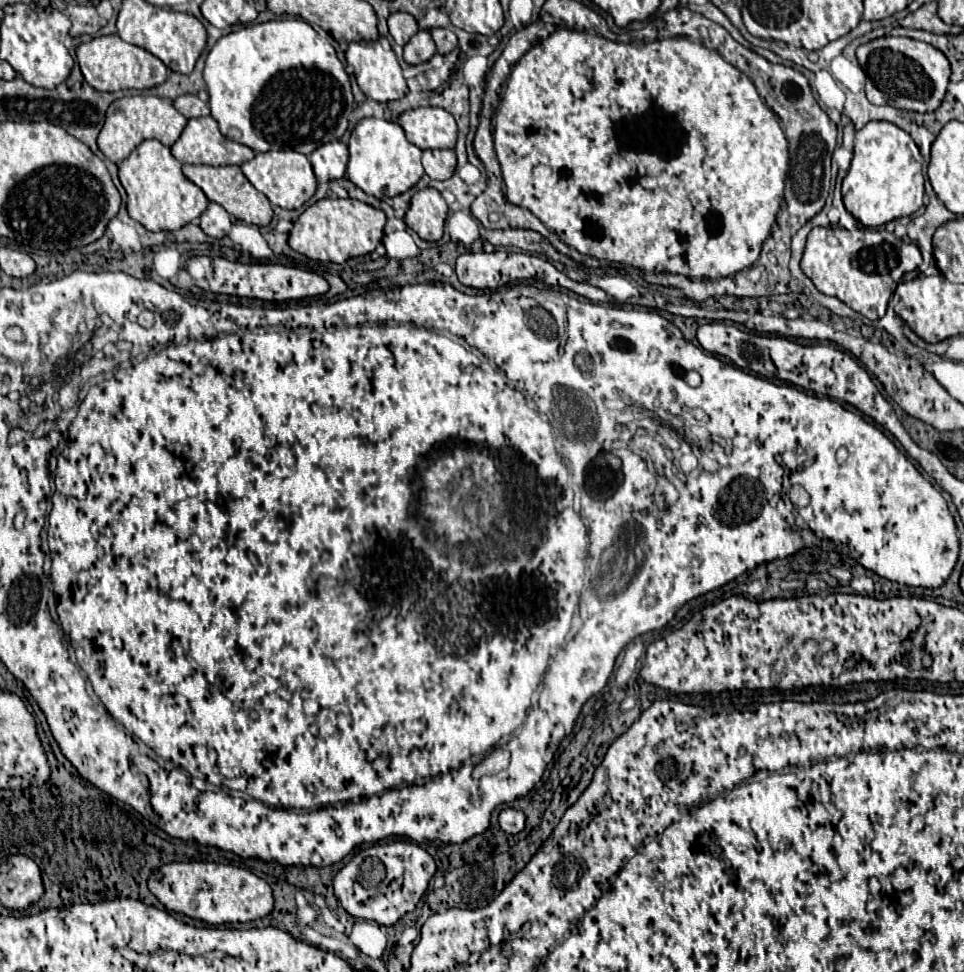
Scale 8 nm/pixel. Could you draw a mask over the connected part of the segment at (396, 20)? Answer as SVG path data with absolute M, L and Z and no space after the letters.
M391 13L389 17L389 33L399 43L405 45L417 33L417 21L409 13Z

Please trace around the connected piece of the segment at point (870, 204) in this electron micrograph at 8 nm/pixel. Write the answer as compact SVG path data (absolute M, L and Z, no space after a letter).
M871 121L855 133L855 155L841 183L847 211L865 227L879 227L923 207L923 171L913 139L893 123Z

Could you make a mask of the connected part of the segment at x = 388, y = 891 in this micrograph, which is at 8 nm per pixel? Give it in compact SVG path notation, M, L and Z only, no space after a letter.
M393 841L393 843L377 843L367 849L361 849L333 879L335 897L343 905L343 909L357 919L371 919L379 925L393 925L405 913L413 911L417 901L423 897L429 879L435 873L433 857L415 843L409 841Z

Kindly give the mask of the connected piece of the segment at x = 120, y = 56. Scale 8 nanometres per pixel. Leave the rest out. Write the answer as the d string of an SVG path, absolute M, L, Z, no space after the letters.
M119 35L95 37L87 43L81 43L75 53L77 53L77 61L79 61L85 81L97 91L151 89L155 85L161 85L169 75L163 61L159 61L155 55L151 55L149 51L145 51L137 45L125 43Z

